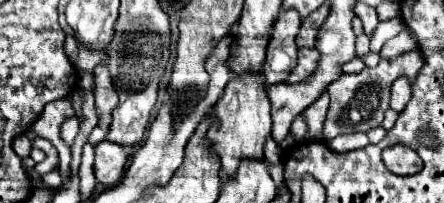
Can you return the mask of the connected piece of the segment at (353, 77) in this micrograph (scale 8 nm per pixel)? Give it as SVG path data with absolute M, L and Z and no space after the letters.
M405 53L397 59L383 59L375 69L363 69L361 73L343 73L339 75L337 81L329 85L329 95L331 95L331 105L327 111L323 135L325 139L333 139L337 135L345 133L357 133L357 131L369 131L375 129L383 123L383 113L389 107L389 97L391 97L391 85L393 81L403 73L401 69L421 69L423 59L419 53Z

